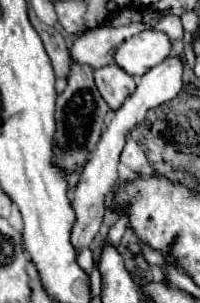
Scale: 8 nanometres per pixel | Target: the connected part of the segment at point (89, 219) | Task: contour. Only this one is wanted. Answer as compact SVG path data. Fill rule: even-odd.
M177 57L165 59L163 63L159 63L157 67L153 67L151 71L147 71L141 79L139 85L135 89L135 93L123 103L121 109L117 109L105 129L105 133L101 135L101 141L97 145L97 149L93 151L89 163L83 169L83 175L77 183L77 189L73 193L73 209L77 213L77 221L71 233L71 243L77 247L77 251L81 251L83 247L91 245L93 237L97 235L99 227L101 227L101 219L105 213L105 197L113 191L115 183L117 183L117 163L119 163L119 155L125 147L125 137L129 135L129 131L137 125L141 125L141 121L145 119L145 113L151 107L159 107L165 101L171 101L173 97L179 95L183 83L181 83L181 73L183 73L183 65Z

